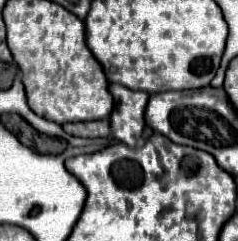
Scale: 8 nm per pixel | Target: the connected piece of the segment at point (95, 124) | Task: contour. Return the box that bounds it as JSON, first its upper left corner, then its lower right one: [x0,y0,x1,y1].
[64,119,110,137]

